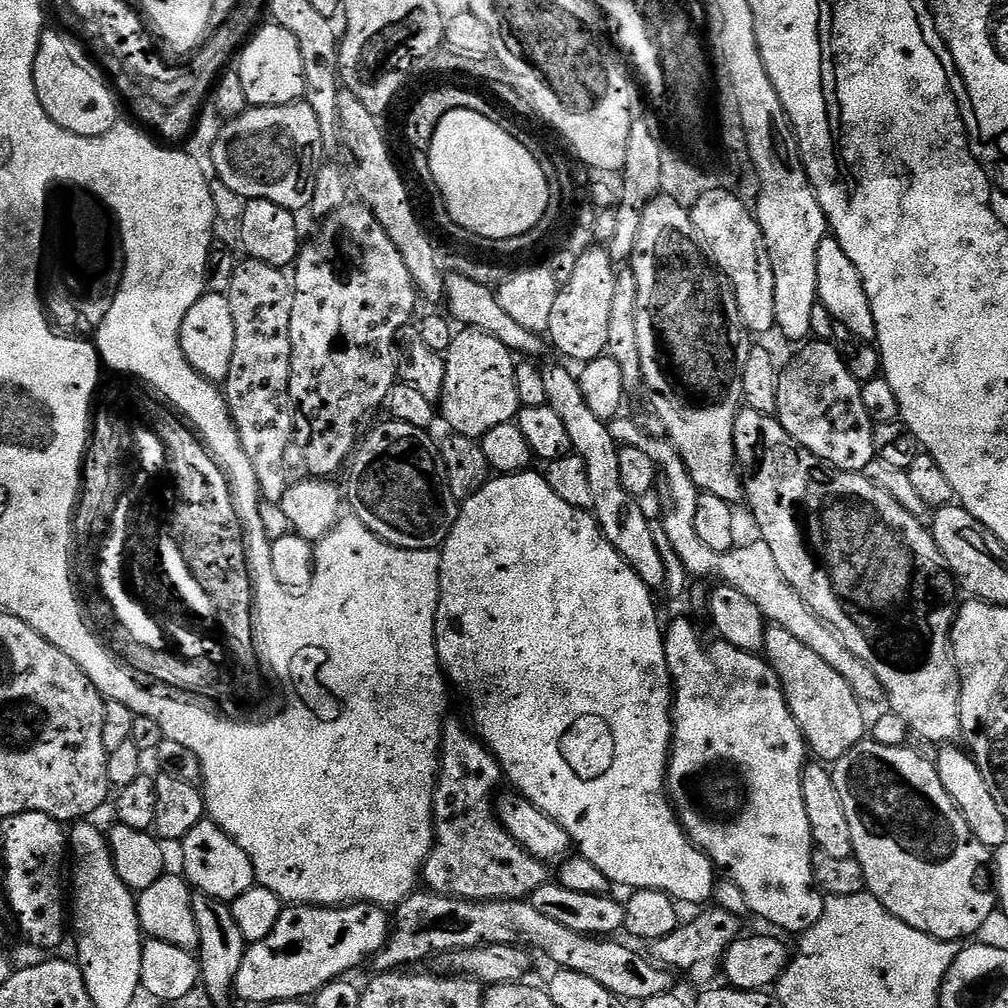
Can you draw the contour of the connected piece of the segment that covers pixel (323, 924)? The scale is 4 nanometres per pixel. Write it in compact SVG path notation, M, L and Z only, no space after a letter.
M298 904L283 909L274 930L262 942L245 947L242 967L234 985L237 1001L269 1006L276 1001L303 1001L315 997L322 986L337 978L347 977L359 964L367 965L388 940L390 916L383 907L374 904L346 904L321 906Z

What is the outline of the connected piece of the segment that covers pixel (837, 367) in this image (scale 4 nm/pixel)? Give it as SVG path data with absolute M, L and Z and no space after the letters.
M813 339L801 348L804 349L785 368L783 365L779 369L776 420L798 446L817 456L825 466L863 473L876 455L874 425L862 402L861 381L846 370L835 344Z

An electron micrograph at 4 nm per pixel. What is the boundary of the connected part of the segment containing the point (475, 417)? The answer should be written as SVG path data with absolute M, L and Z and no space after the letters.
M475 330L457 331L444 356L444 365L446 378L438 408L453 433L479 438L494 426L515 421L522 407L516 385L517 361L498 338Z

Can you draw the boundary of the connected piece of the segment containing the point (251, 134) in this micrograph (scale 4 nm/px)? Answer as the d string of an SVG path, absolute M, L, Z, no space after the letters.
M306 102L283 104L277 108L249 107L242 115L231 117L212 144L215 179L249 200L274 202L297 214L312 203L316 172L322 167L320 155L326 152L318 117Z

